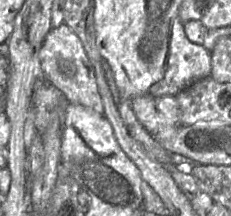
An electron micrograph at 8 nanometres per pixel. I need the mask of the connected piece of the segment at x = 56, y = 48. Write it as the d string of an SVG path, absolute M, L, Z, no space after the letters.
M66 24L52 28L40 50L42 77L60 89L70 103L88 107L103 114L103 102L96 83L94 68L88 59L81 40Z

